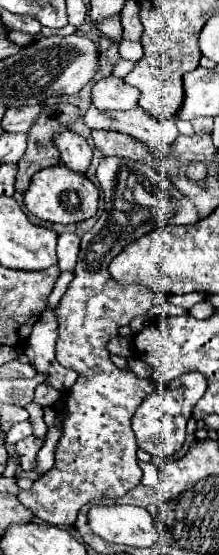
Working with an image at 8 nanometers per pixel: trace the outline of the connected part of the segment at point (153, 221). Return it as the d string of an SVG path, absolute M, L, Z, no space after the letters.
M104 157L98 165L98 181L104 191L106 207L96 225L82 237L74 279L58 303L58 343L56 359L60 365L80 373L70 389L65 406L70 415L56 445L56 461L50 471L36 479L30 491L20 491L18 499L38 519L72 527L82 505L94 499L118 499L140 483L142 471L136 459L136 439L130 419L142 399L156 391L156 383L140 379L118 369L110 361L106 343L118 335L118 327L130 323L136 315L146 315L162 297L142 285L120 285L108 273L108 263L124 245L154 231L158 225L198 223L198 211L168 179L162 179L152 167L124 159Z

